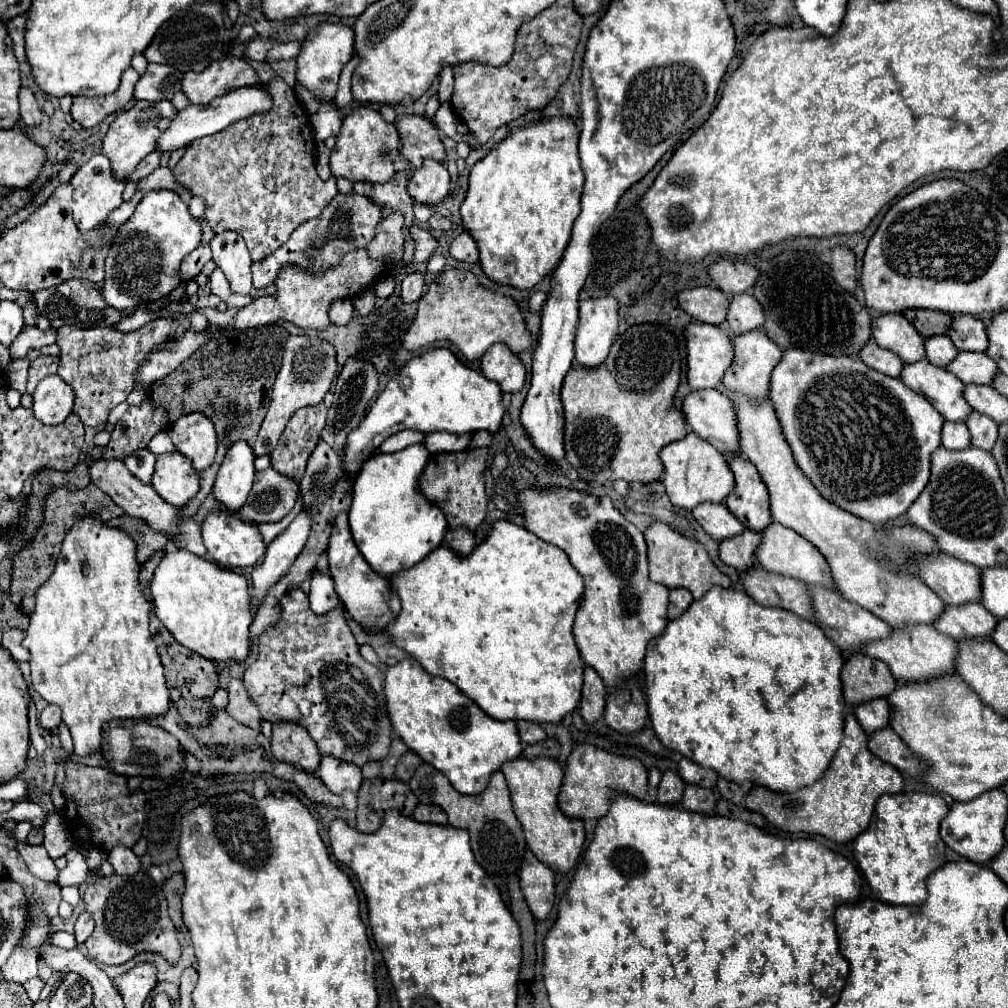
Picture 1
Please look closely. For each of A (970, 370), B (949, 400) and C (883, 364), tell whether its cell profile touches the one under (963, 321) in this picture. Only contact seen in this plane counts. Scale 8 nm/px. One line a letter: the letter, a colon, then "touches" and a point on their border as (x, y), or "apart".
A: touches (971, 351)
B: apart
C: apart

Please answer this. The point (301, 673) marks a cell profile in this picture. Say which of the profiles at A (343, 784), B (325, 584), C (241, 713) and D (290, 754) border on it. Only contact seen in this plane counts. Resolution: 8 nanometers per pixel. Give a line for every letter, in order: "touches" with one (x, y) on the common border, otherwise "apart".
A: touches (342, 761)
B: touches (318, 613)
C: touches (252, 699)
D: touches (307, 733)

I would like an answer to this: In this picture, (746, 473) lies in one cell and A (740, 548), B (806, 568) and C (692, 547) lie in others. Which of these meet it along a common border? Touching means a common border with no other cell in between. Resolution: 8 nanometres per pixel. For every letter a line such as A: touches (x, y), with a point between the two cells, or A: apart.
A: touches (752, 529)
B: touches (765, 527)
C: apart

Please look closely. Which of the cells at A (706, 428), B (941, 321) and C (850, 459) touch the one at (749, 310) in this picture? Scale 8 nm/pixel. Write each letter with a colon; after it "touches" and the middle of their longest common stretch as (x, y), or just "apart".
A: apart
B: apart
C: apart

